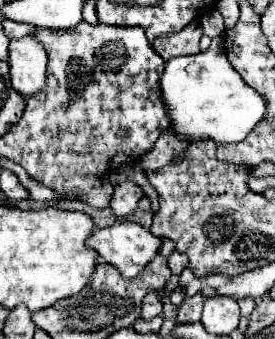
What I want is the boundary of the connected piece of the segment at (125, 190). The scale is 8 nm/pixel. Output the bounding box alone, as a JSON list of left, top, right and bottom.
[110,181,144,219]

